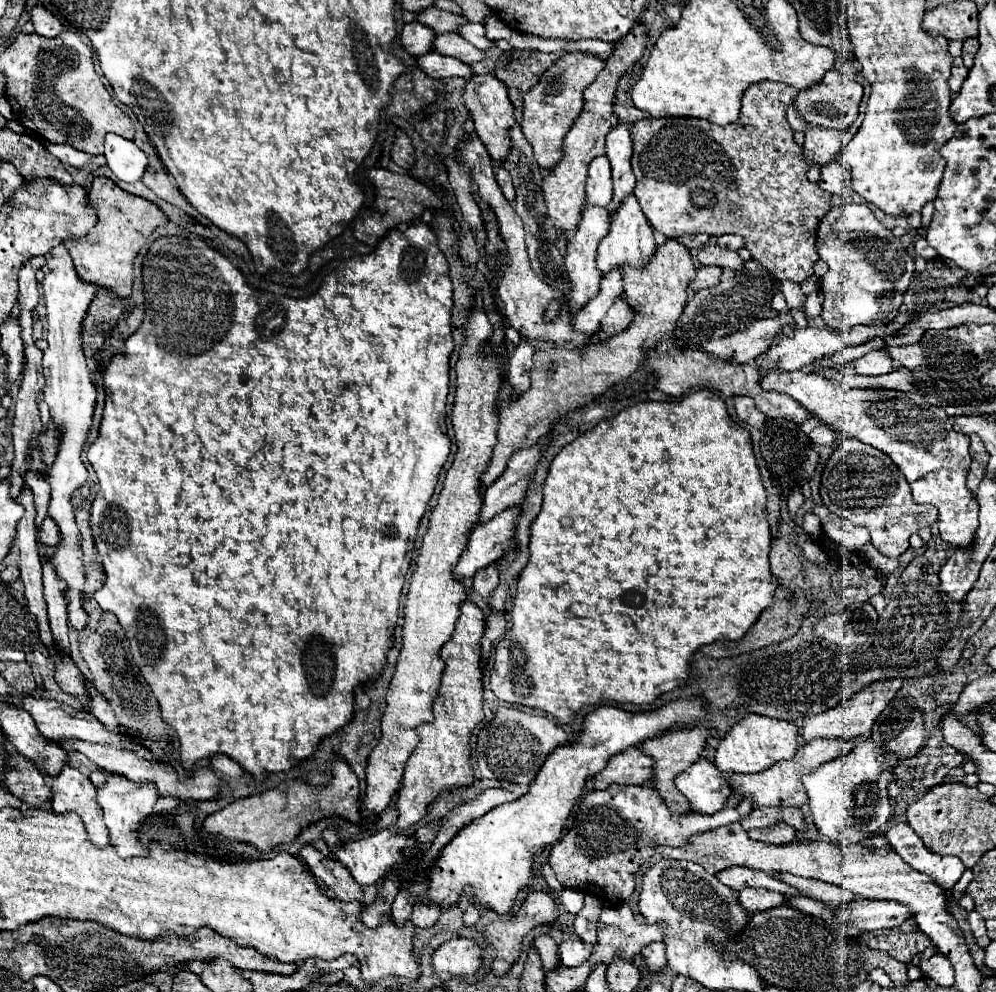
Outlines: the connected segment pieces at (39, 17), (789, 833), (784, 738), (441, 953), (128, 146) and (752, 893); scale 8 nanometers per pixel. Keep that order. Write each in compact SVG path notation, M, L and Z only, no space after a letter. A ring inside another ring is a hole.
M34 7L32 9L32 23L38 35L42 37L56 37L62 31L62 23L58 17L54 17L48 9L44 7Z
M778 823L776 827L770 827L770 829L754 829L748 835L756 841L770 843L770 845L786 845L796 841L794 829L790 829L786 823Z
M746 715L724 735L720 745L716 747L716 755L712 763L726 775L766 771L774 763L790 759L794 755L794 751L798 749L796 735L798 735L798 727L790 721L770 719L762 715Z
M454 937L432 955L432 967L440 975L474 975L484 961L484 947L474 939Z
M114 133L106 135L104 157L106 157L106 165L110 167L110 171L120 181L126 181L126 183L138 181L144 175L146 163L148 163L144 151L138 149L134 141L128 141Z
M742 889L742 891L738 891L738 899L748 913L768 911L768 909L786 905L786 895L766 891L766 889Z

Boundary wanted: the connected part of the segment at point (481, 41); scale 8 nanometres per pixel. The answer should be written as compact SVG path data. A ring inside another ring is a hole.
M466 23L462 25L464 29L462 29L462 37L466 39L466 41L470 41L474 47L478 47L478 49L482 49L482 51L488 51L492 45L494 45L494 41L490 41L488 37L486 37L486 29L484 29L484 25L482 23L468 23L468 27L466 27Z

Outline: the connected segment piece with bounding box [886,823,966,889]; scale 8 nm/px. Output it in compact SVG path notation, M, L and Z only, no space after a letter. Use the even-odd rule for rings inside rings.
M898 823L894 825L888 833L886 839L890 847L916 871L926 873L934 877L934 881L942 889L952 889L962 873L966 871L964 863L958 857L944 857L938 853L932 853L924 847L922 839L914 833L914 829L908 823Z

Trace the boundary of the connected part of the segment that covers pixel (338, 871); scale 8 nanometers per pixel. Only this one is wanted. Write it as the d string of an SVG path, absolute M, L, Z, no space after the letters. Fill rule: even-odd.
M306 845L300 853L300 859L310 867L310 871L330 889L338 901L360 901L364 903L362 887L354 881L350 871L338 861L322 857L314 847Z

